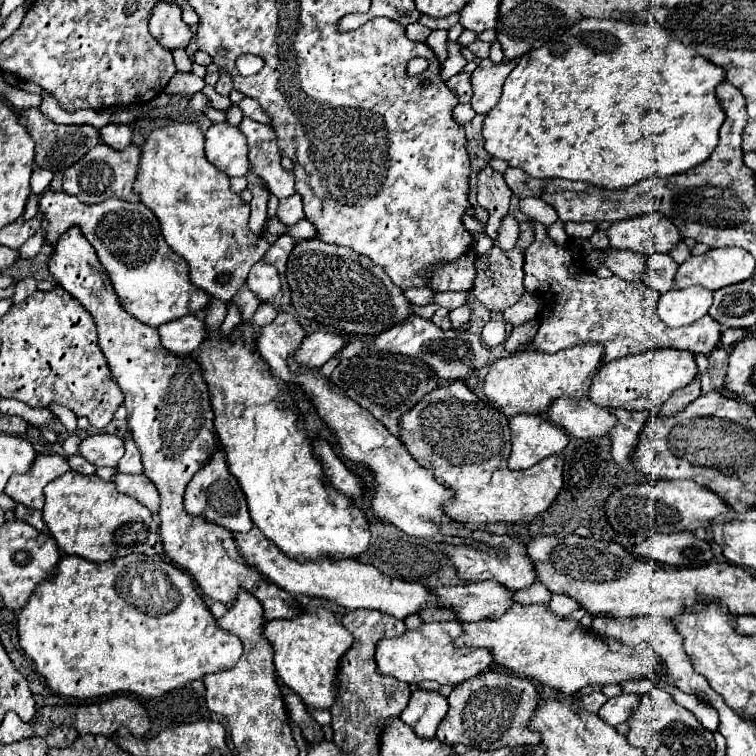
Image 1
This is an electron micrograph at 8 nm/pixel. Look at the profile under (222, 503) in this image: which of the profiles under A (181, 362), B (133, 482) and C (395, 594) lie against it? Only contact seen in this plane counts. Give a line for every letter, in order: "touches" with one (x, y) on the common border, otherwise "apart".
A: touches (201, 515)
B: apart
C: touches (243, 532)

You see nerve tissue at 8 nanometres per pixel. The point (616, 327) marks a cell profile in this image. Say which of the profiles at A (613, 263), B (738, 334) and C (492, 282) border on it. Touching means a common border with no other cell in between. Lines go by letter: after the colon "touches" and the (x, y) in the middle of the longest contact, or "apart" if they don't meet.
A: touches (626, 279)
B: touches (720, 337)
C: touches (524, 256)

